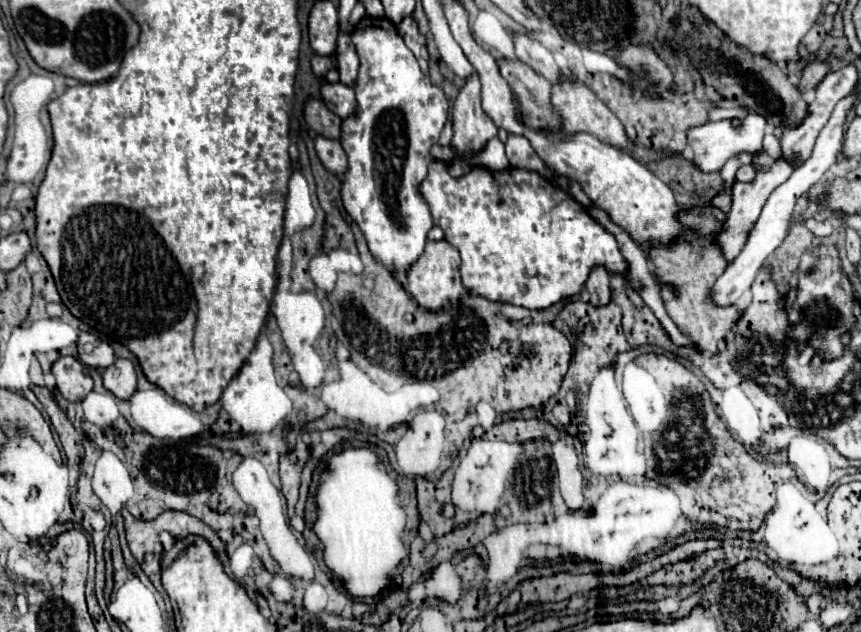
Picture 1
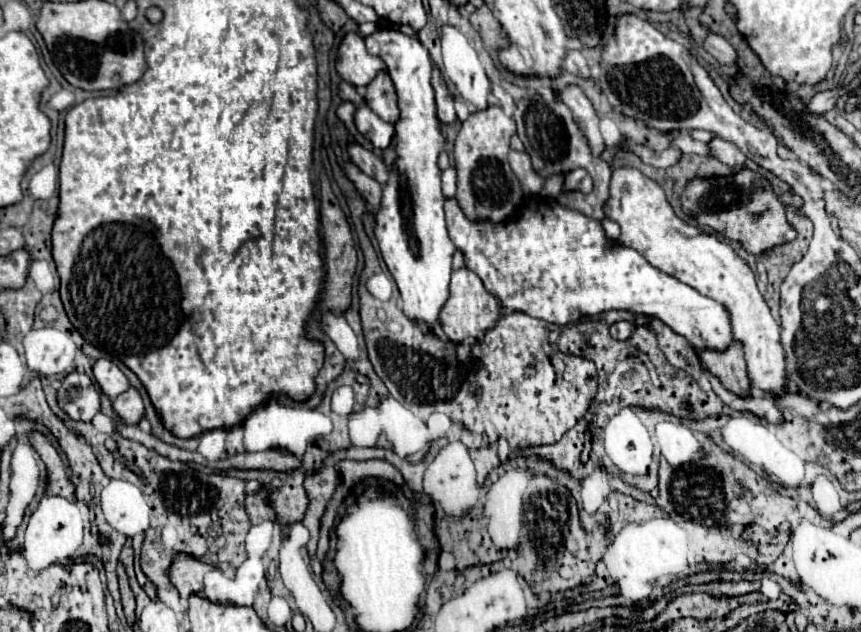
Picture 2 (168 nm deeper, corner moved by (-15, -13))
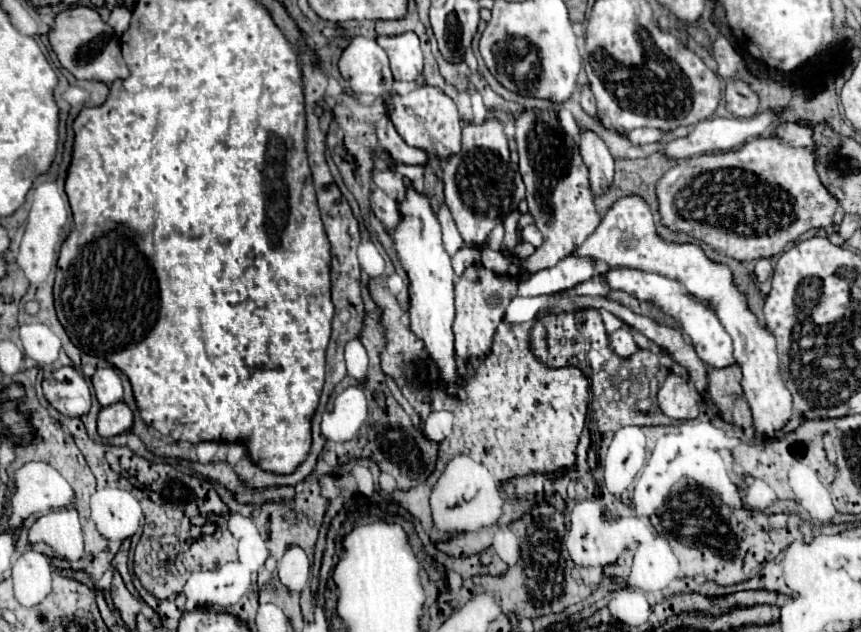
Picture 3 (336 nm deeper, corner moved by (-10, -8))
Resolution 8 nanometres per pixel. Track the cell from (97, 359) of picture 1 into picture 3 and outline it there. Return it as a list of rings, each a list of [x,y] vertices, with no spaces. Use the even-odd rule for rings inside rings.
[[[114,368],[96,370],[96,374],[92,376],[92,386],[94,386],[96,400],[100,402],[102,408],[122,402],[122,382]]]

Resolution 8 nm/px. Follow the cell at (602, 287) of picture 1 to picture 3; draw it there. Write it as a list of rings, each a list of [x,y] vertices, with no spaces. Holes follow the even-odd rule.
[[[622,326],[622,328],[618,328],[610,334],[610,344],[612,344],[612,350],[624,360],[630,358],[638,350],[638,344],[634,342],[634,336],[630,334],[630,328],[626,328],[626,326]]]

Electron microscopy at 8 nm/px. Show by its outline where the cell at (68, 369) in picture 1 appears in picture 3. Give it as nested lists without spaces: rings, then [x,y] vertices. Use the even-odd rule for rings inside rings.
[[[62,366],[54,370],[42,382],[44,396],[58,412],[66,416],[84,416],[90,410],[90,388],[86,380],[72,366]]]

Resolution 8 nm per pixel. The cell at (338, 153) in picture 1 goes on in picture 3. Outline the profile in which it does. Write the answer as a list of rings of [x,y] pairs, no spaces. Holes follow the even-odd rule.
[[[374,190],[374,194],[372,194],[372,212],[386,226],[388,232],[392,232],[402,220],[398,202],[394,202],[386,194],[382,194],[382,190]]]

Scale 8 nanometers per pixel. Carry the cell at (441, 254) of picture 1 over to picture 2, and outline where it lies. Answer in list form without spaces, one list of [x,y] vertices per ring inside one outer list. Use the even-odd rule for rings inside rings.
[[[467,267],[455,269],[451,273],[451,283],[449,283],[449,299],[443,305],[441,313],[439,313],[439,325],[443,329],[443,333],[453,341],[453,343],[461,343],[465,337],[479,337],[483,331],[491,329],[495,325],[495,321],[501,317],[499,313],[499,305],[497,299],[493,295],[489,295],[479,279],[479,275],[475,275],[473,271],[469,271]]]

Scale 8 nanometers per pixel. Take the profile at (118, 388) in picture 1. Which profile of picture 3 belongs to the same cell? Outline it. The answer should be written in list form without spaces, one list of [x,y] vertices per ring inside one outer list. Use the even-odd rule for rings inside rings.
[[[124,402],[102,408],[98,414],[98,434],[102,438],[112,438],[132,428],[132,412]]]

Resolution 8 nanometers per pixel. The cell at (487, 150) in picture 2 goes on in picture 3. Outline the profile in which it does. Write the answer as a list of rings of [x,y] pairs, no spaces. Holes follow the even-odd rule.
[[[486,120],[484,124],[464,124],[462,128],[462,152],[452,156],[444,166],[444,194],[446,206],[456,222],[458,232],[468,244],[480,244],[490,230],[506,220],[524,198],[524,184],[518,170],[510,168],[508,138],[504,136],[498,120]]]

